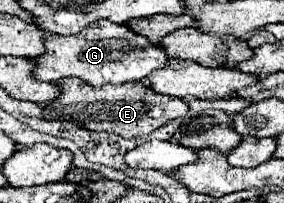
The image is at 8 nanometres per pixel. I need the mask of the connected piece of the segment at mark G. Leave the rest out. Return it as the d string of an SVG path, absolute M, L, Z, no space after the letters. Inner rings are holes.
M99 20L79 34L69 36L55 36L49 34L43 38L45 50L39 58L35 58L33 72L37 80L43 82L59 82L61 78L75 76L91 86L105 86L105 84L125 84L125 82L139 82L151 74L151 70L163 68L167 64L167 56L163 48L151 44L147 38L131 32L123 24L113 24L109 20Z

